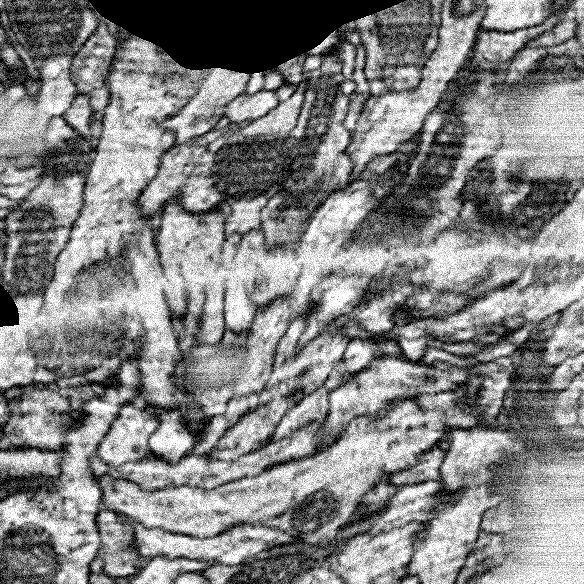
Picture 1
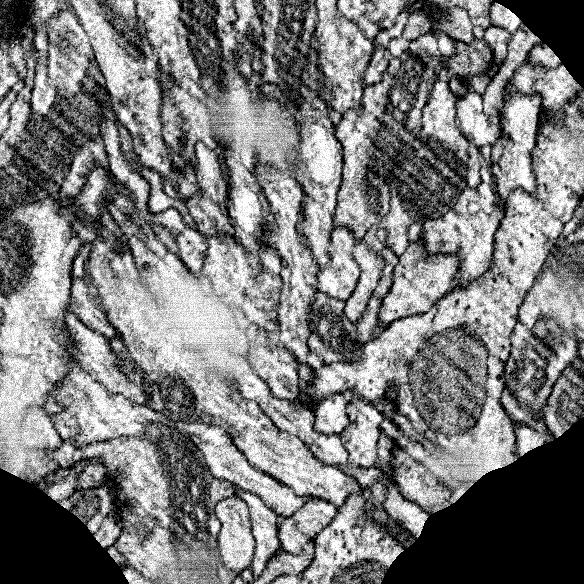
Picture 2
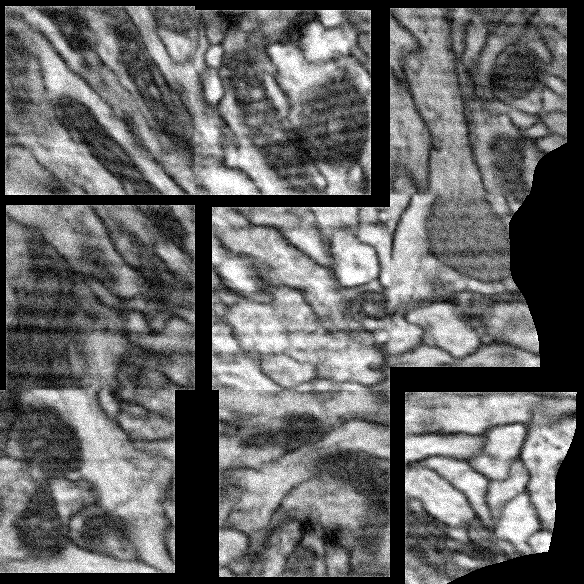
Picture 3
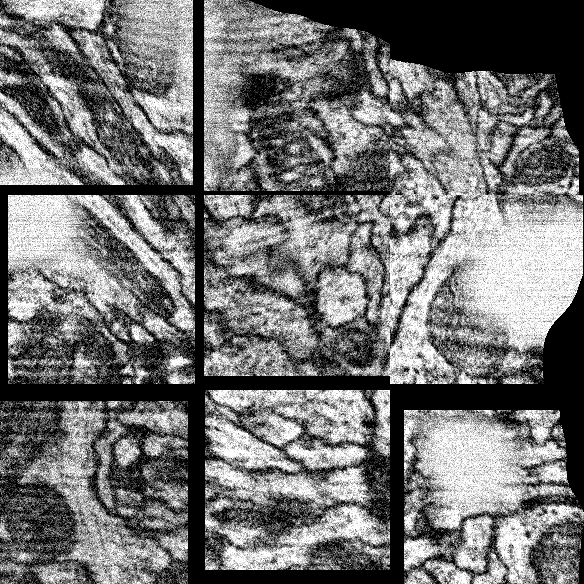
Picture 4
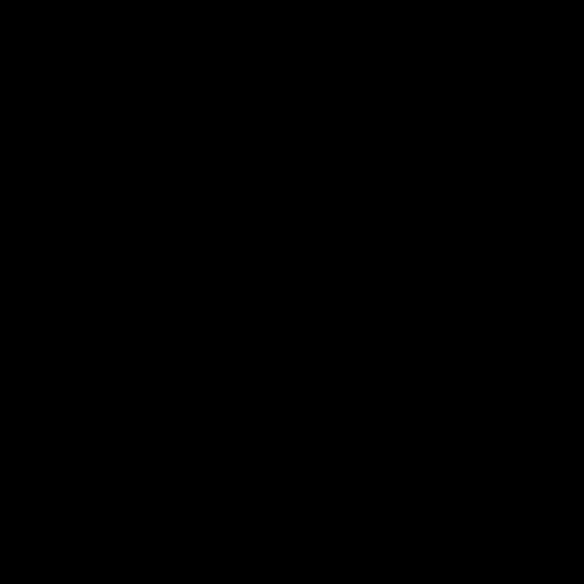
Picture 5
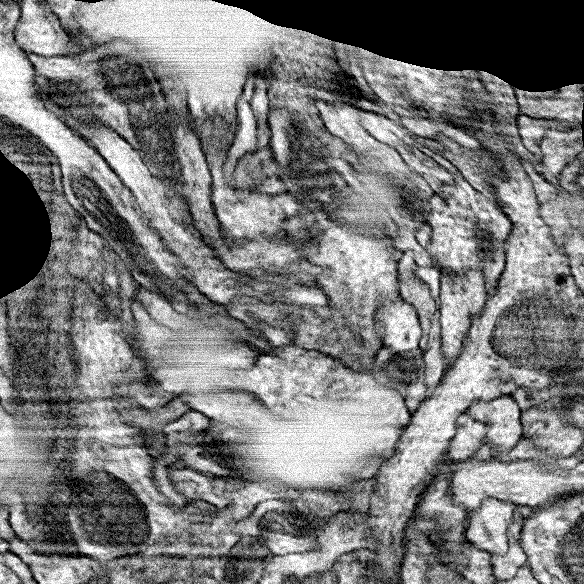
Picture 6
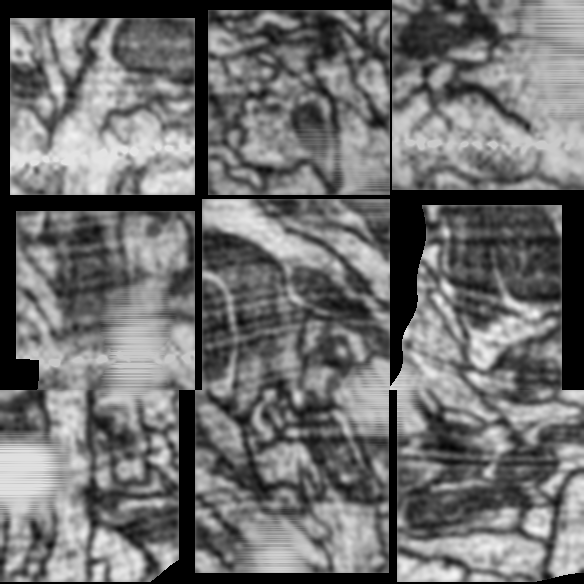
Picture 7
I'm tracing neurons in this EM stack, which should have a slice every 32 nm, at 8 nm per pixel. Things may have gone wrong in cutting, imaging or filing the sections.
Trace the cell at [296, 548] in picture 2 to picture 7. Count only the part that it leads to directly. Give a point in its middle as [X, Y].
[158, 397]

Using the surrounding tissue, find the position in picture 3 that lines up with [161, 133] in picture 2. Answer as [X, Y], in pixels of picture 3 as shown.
[125, 261]

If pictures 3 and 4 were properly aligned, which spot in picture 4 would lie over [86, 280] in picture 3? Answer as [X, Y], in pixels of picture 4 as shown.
[84, 356]

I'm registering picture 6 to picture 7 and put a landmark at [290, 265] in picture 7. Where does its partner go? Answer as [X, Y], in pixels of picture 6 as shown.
[65, 161]

